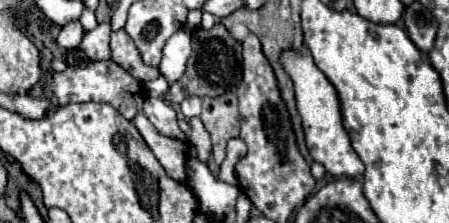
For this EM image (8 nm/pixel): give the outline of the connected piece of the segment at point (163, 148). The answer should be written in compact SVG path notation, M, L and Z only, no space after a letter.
M142 113L136 115L134 125L140 131L140 135L144 137L150 151L156 155L156 159L166 169L168 177L172 177L174 181L184 185L186 183L186 161L188 161L188 151L190 151L188 143L160 135L156 131L156 127Z

